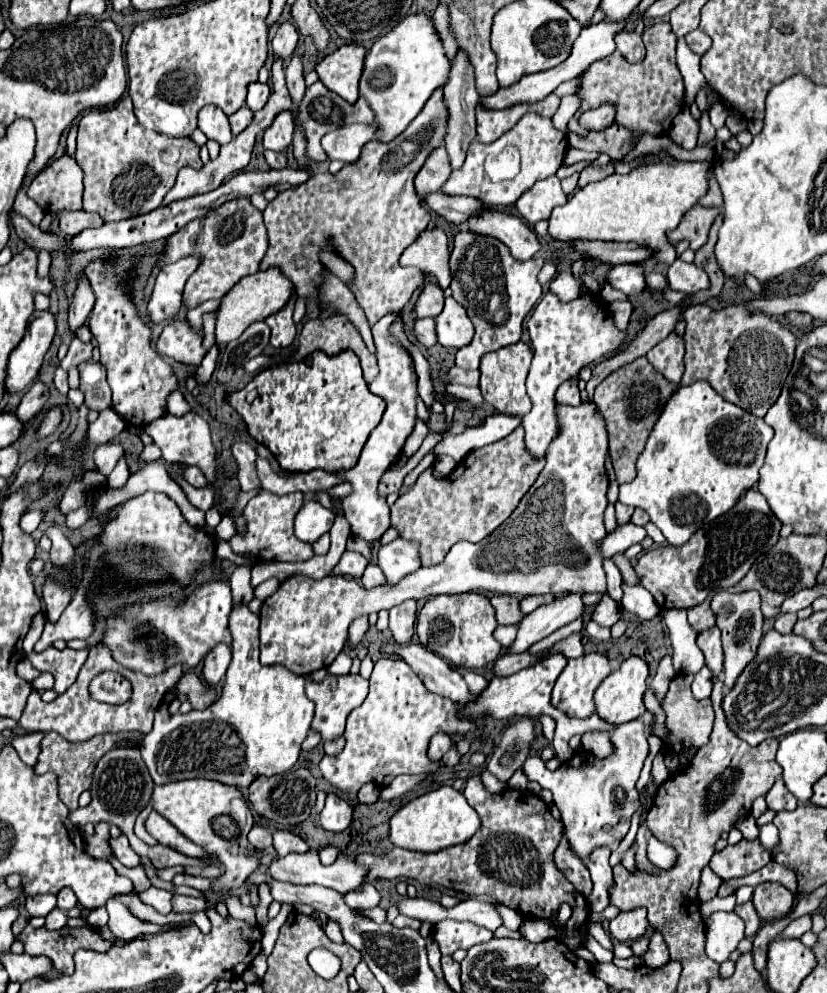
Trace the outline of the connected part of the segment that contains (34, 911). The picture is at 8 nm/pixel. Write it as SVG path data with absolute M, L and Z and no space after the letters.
M31 894L27 896L25 908L31 916L47 916L57 906L55 894Z

